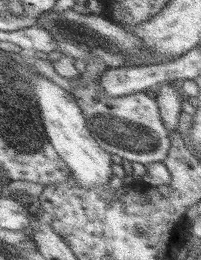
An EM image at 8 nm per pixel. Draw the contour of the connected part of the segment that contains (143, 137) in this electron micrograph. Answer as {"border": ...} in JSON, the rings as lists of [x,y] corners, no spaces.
{"border":[[[75,79],[71,80],[71,86],[69,95],[81,109],[87,131],[101,149],[109,155],[118,155],[122,160],[135,161],[144,166],[165,159],[170,141],[168,133],[161,125],[155,99],[150,99],[143,92],[107,98],[99,86],[99,79],[83,88],[78,85],[78,79]]]}

